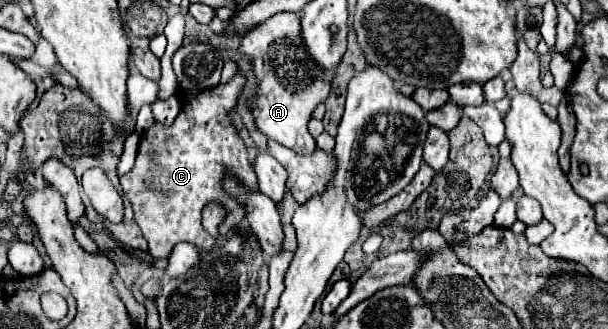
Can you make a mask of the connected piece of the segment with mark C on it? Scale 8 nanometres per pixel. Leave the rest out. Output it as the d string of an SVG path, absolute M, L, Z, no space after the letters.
M236 74L228 84L204 90L192 98L182 96L182 110L174 124L164 126L154 122L140 138L136 164L120 178L120 184L134 206L134 220L148 242L150 256L168 258L172 246L178 242L192 242L210 250L216 240L202 228L202 210L210 202L222 204L226 210L218 226L218 234L222 236L230 236L234 226L244 218L242 206L220 186L222 174L230 172L250 188L258 188L246 146L236 136L232 120L228 118L228 112L236 106L242 84L244 76Z

